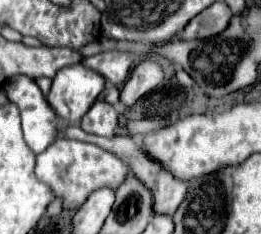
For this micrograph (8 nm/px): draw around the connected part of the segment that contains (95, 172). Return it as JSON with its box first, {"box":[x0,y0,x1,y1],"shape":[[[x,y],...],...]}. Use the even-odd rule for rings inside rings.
{"box":[35,138,129,208],"shape":[[[61,138],[57,140],[57,144],[51,144],[43,154],[37,156],[35,174],[39,180],[47,182],[53,188],[55,196],[63,198],[65,208],[79,208],[93,190],[103,186],[117,188],[129,174],[129,168],[115,154],[99,148],[97,144]]]}

